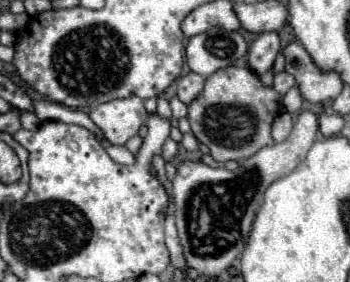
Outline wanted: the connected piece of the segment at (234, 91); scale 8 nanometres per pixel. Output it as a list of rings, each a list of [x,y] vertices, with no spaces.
[[[229,66],[217,70],[205,80],[203,92],[189,104],[189,122],[193,134],[211,150],[217,162],[249,158],[263,146],[271,146],[271,124],[281,112],[281,94],[261,84],[249,68]]]

